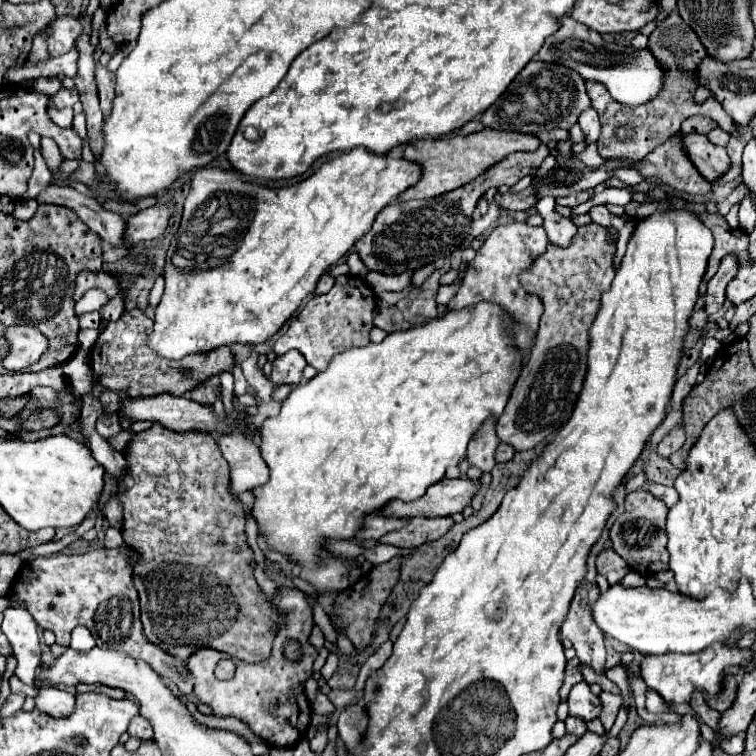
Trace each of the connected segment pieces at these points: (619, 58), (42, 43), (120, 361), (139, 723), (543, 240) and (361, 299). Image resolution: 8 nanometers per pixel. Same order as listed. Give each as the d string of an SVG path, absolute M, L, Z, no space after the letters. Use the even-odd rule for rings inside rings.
M568 14L560 18L558 30L546 38L544 46L538 52L542 62L562 64L566 68L576 70L586 80L600 80L606 84L608 92L614 100L626 106L640 106L654 98L664 82L664 70L660 70L656 58L648 50L632 50L630 46L608 44L600 38L598 32L574 22Z
M42 28L42 30L34 36L34 40L32 40L32 48L28 56L30 62L38 62L38 60L48 60L48 58L50 58L50 56L48 56L48 50L46 50L46 32L44 32L44 30L46 30L46 28Z
M130 310L122 314L118 322L108 322L108 326L100 332L96 344L90 350L90 364L96 386L108 390L124 390L132 398L146 398L158 394L184 396L186 392L204 384L214 374L232 372L236 360L234 352L228 346L220 346L208 354L190 354L182 360L158 358L146 346L146 338L150 336L152 326L154 322L140 310Z
M140 714L130 722L128 734L142 740L142 742L150 742L152 740L152 730L150 730L150 722L146 722L146 718L142 718Z
M512 222L512 224L502 224L492 230L492 234L484 240L482 248L476 252L476 258L468 264L466 276L456 292L456 296L448 302L448 310L460 310L478 302L492 302L498 304L506 314L514 318L514 346L518 348L522 358L530 356L530 350L536 340L538 332L538 322L544 312L544 306L540 298L532 292L528 292L520 284L520 272L528 270L540 254L546 252L548 238L546 230L542 226L530 226L524 222Z
M350 274L338 276L330 292L310 298L308 304L292 318L286 334L276 340L274 352L276 356L282 356L288 350L298 350L310 366L322 372L334 354L352 346L366 346L370 342L370 330L374 328L374 310L374 292L362 278Z

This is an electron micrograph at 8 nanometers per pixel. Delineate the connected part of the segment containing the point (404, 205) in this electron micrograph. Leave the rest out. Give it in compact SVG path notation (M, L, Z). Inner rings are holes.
M540 144L534 152L514 152L504 160L490 166L476 180L446 192L442 196L430 200L410 200L388 204L374 220L372 228L356 242L356 252L366 264L368 270L384 270L386 274L394 274L396 270L414 270L418 266L432 264L440 258L448 258L456 248L462 246L468 236L468 228L472 224L472 210L476 208L478 198L492 186L514 186L520 178L530 174L532 168L538 168L542 160L550 154L546 144Z

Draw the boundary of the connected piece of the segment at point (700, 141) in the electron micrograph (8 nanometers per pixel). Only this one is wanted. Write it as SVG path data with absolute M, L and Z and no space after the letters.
M684 134L684 146L690 160L708 182L714 182L728 172L730 158L726 150L722 146L714 146L706 136Z

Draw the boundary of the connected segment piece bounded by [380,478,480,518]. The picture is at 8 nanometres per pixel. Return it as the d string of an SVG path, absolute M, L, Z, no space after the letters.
M444 478L426 490L426 494L412 502L392 500L380 510L382 516L414 518L414 516L452 516L470 506L480 490L480 480Z

